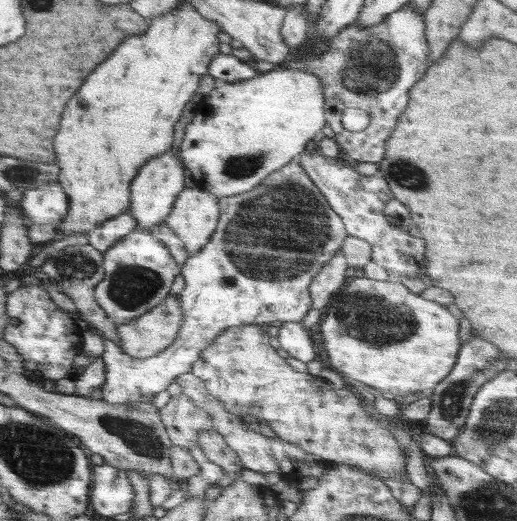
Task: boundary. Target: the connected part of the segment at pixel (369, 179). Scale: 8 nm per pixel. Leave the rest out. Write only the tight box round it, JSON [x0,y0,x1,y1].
[297,150,426,278]

